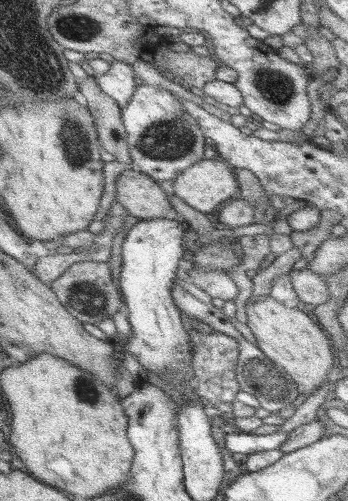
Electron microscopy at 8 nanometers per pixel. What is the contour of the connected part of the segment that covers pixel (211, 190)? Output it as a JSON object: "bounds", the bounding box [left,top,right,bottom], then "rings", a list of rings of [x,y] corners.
{"bounds":[172,158,237,217],"rings":[[[218,158],[211,160],[201,159],[176,174],[172,182],[172,191],[174,196],[182,200],[190,208],[201,212],[207,217],[212,217],[219,208],[236,197],[237,183],[235,172],[231,166],[228,166],[228,164]]]}

